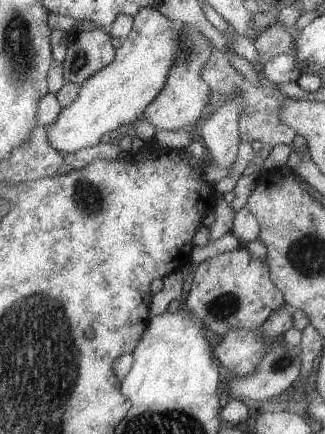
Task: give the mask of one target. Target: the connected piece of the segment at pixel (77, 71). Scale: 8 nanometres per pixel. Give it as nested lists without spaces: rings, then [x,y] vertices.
[[[79,24],[73,40],[68,42],[62,61],[63,79],[81,85],[114,58],[114,49],[106,30]]]

